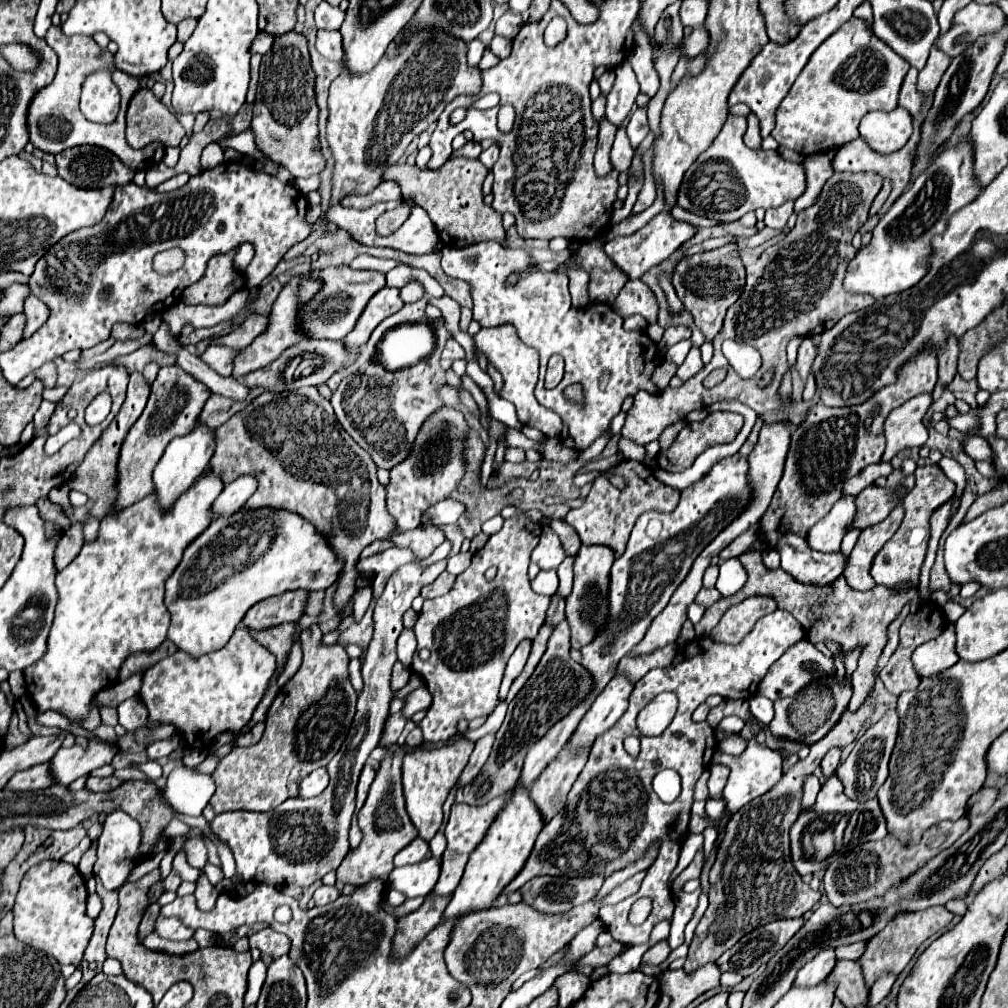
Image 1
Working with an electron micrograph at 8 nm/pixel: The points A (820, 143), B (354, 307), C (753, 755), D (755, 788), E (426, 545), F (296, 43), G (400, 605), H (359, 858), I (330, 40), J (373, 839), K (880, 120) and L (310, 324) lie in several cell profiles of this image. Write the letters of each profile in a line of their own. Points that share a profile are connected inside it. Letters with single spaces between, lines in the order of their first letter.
A
B L
C D
E
F
G
H J
I
K

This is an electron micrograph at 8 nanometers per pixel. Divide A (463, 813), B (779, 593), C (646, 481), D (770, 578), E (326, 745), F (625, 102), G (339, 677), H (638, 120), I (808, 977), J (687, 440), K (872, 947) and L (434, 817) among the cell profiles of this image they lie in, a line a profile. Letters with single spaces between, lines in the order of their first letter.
A
B D
C
E G
F
H
I
J
K
L

